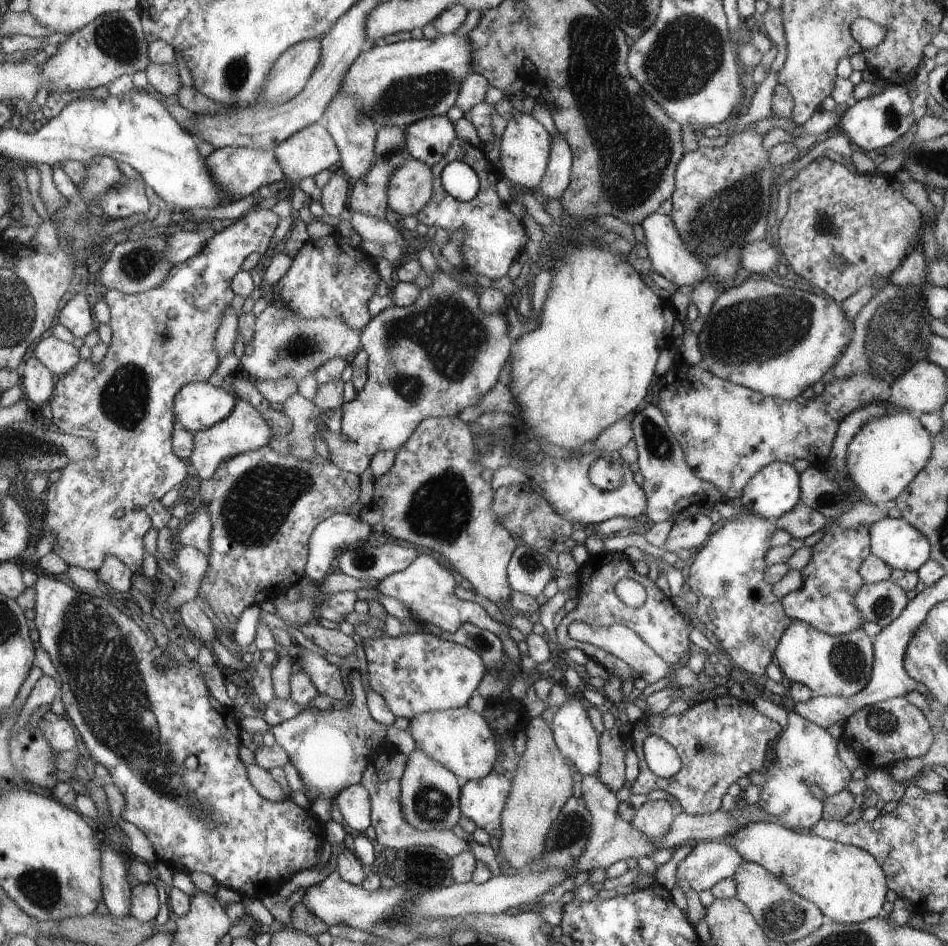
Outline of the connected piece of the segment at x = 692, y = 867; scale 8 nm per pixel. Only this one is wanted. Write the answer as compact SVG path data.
M703 841L693 848L692 852L678 864L676 870L676 886L682 890L693 889L697 893L711 890L718 882L733 878L746 860L736 848L729 846L724 841Z

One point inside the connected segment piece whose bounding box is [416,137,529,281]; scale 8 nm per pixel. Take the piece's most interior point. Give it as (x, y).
(494, 237)

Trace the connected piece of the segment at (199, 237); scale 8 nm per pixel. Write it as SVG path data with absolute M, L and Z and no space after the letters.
M205 219L199 224L196 231L183 231L171 236L167 253L173 266L176 263L184 263L201 253L206 248L205 245L209 242L209 239L215 234L213 222L210 219Z

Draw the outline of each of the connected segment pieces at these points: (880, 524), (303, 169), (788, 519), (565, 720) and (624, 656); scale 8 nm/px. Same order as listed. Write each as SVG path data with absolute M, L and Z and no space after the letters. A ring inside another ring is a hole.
M886 516L870 526L871 554L878 556L894 570L918 571L926 562L931 561L932 546L927 536L912 527L904 519Z
M315 123L300 130L285 142L282 142L274 149L274 152L280 167L283 168L283 174L286 176L287 182L293 183L293 195L290 201L292 210L294 211L300 210L305 203L308 204L312 202L312 199L298 187L298 184L303 181L304 178L314 178L318 173L334 166L341 158L339 148L336 147L334 140L325 130L323 123Z
M802 502L784 517L774 520L777 529L785 528L793 538L800 539L806 539L825 528L830 521L816 509L809 508Z
M568 693L570 698L555 708L550 723L554 729L555 742L579 776L595 775L601 760L598 736L588 718L584 702L578 700L578 694Z
M574 622L568 626L567 632L573 640L589 643L590 645L608 652L608 654L620 658L620 660L623 660L633 671L634 677L645 679L649 684L656 683L662 678L669 677L673 671L672 667L666 664L658 654L655 654L654 650L648 646L642 638L637 637L635 633L627 627L618 625L610 627L590 627L585 623Z

